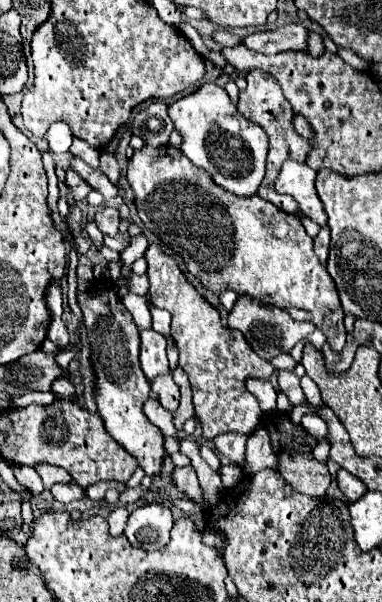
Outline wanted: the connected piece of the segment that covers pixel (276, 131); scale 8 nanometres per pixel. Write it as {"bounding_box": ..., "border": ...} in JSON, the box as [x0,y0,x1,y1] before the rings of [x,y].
{"bounding_box":[238,70,312,214],"border":[[[254,70],[248,74],[248,88],[244,92],[240,92],[240,102],[238,102],[238,112],[258,124],[266,134],[268,134],[268,142],[270,142],[270,148],[268,148],[268,162],[266,162],[266,176],[264,176],[264,182],[258,190],[258,196],[272,202],[274,206],[278,206],[280,210],[288,212],[288,214],[298,214],[298,208],[296,208],[296,200],[292,200],[292,196],[280,196],[276,190],[274,190],[274,180],[280,172],[280,166],[284,160],[288,160],[290,156],[306,156],[308,150],[312,150],[312,144],[308,140],[304,140],[292,126],[292,118],[296,116],[290,102],[284,98],[282,90],[280,90],[280,84],[272,78],[272,74],[268,72],[260,72],[260,70]]]}

